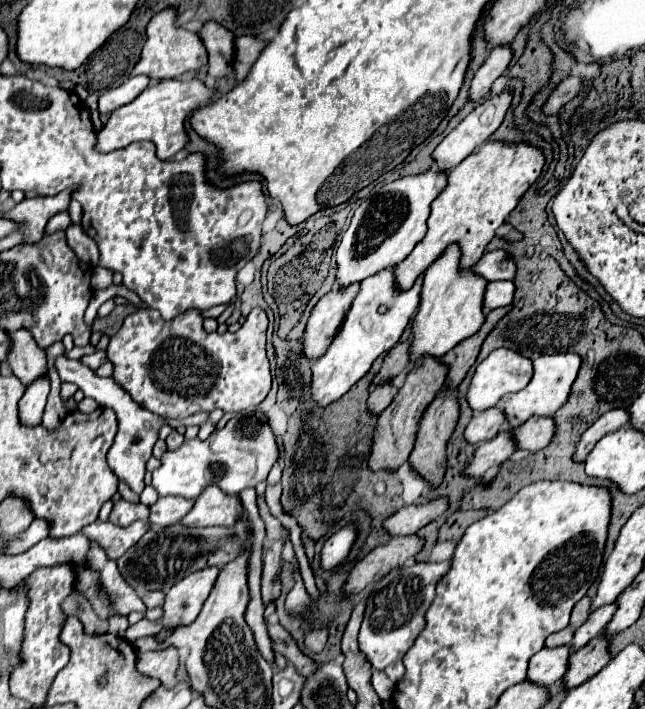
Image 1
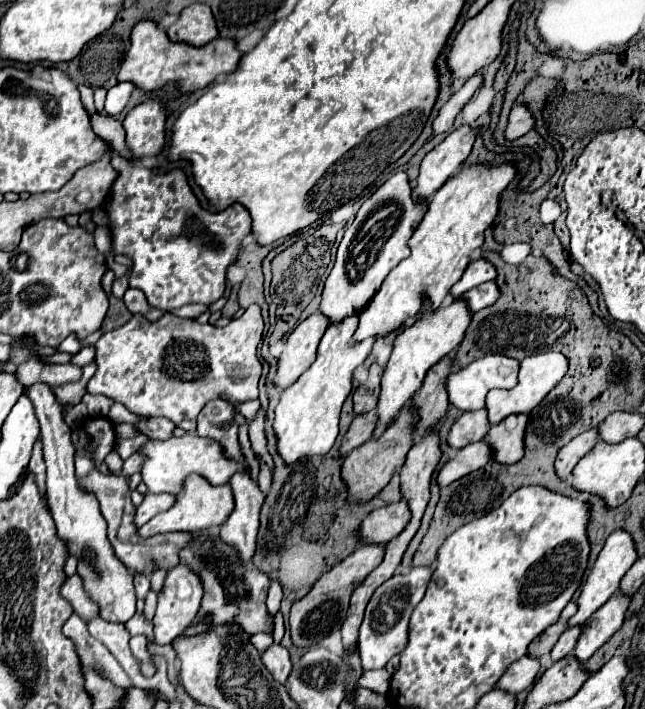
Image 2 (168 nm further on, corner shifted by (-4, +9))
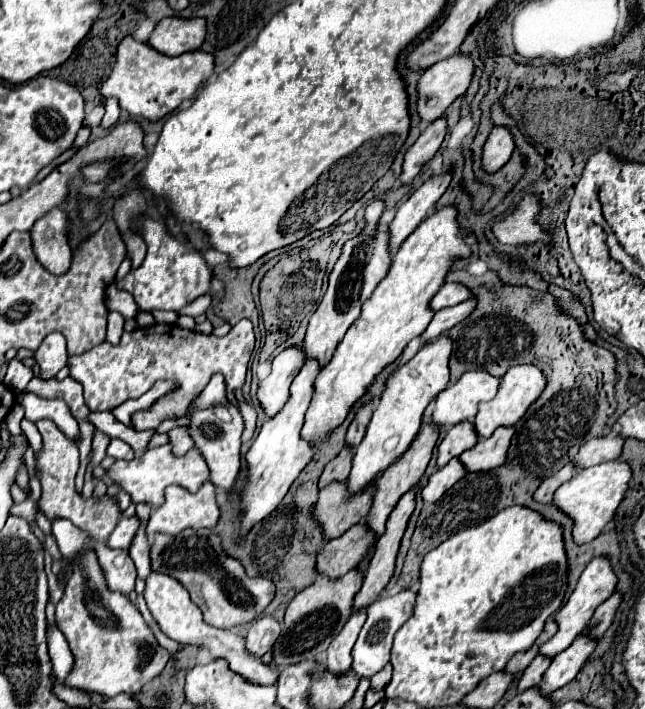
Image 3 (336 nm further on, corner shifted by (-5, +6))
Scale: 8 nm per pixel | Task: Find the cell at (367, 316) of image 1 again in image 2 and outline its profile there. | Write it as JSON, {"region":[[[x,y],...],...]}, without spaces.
{"region":[[[353,315],[337,325],[327,327],[317,347],[317,359],[313,365],[291,387],[287,387],[287,391],[281,393],[281,399],[275,407],[273,431],[277,437],[277,453],[285,465],[295,465],[303,459],[325,455],[337,439],[339,411],[345,397],[351,393],[351,375],[355,367],[367,359],[373,347],[373,339],[363,343],[351,341],[351,331],[357,327],[357,317],[359,315]]]}

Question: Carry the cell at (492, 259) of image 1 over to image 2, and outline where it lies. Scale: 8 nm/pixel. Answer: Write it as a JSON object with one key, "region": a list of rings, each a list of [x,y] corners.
{"region":[[[477,259],[477,261],[473,261],[473,263],[467,265],[465,273],[463,273],[461,279],[451,287],[449,295],[459,297],[459,295],[463,295],[465,291],[469,291],[469,289],[473,289],[473,287],[477,287],[477,285],[481,285],[481,283],[485,283],[485,281],[493,281],[493,279],[495,279],[495,269],[493,269],[493,265],[487,263],[487,261],[483,261],[483,259]]]}

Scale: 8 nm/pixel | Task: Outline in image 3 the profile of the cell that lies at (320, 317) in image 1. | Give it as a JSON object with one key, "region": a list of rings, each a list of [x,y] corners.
{"region":[[[300,344],[282,350],[274,358],[270,376],[262,380],[258,386],[258,400],[268,418],[280,412],[284,402],[290,398],[290,384],[300,372],[300,366],[304,366],[304,362],[306,362],[306,356]]]}

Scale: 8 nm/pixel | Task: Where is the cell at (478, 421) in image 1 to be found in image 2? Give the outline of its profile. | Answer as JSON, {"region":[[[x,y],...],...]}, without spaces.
{"region":[[[479,409],[479,411],[471,411],[471,413],[463,413],[451,427],[449,435],[447,435],[447,445],[451,449],[461,449],[469,443],[481,441],[485,437],[485,433],[489,431],[489,421],[487,421],[487,411]]]}

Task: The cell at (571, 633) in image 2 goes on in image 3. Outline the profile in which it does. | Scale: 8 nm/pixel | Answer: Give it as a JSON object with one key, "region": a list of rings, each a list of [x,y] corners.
{"region":[[[536,656],[530,666],[524,670],[522,678],[518,680],[518,690],[526,690],[532,688],[540,682],[540,678],[544,676],[544,672],[548,670],[548,666],[552,664],[552,658],[544,658],[544,656]]]}

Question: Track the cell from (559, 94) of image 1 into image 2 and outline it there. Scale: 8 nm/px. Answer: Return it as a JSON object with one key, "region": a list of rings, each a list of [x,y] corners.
{"region":[[[517,105],[509,113],[509,123],[505,129],[505,141],[515,141],[523,137],[533,127],[533,115],[525,105]]]}

